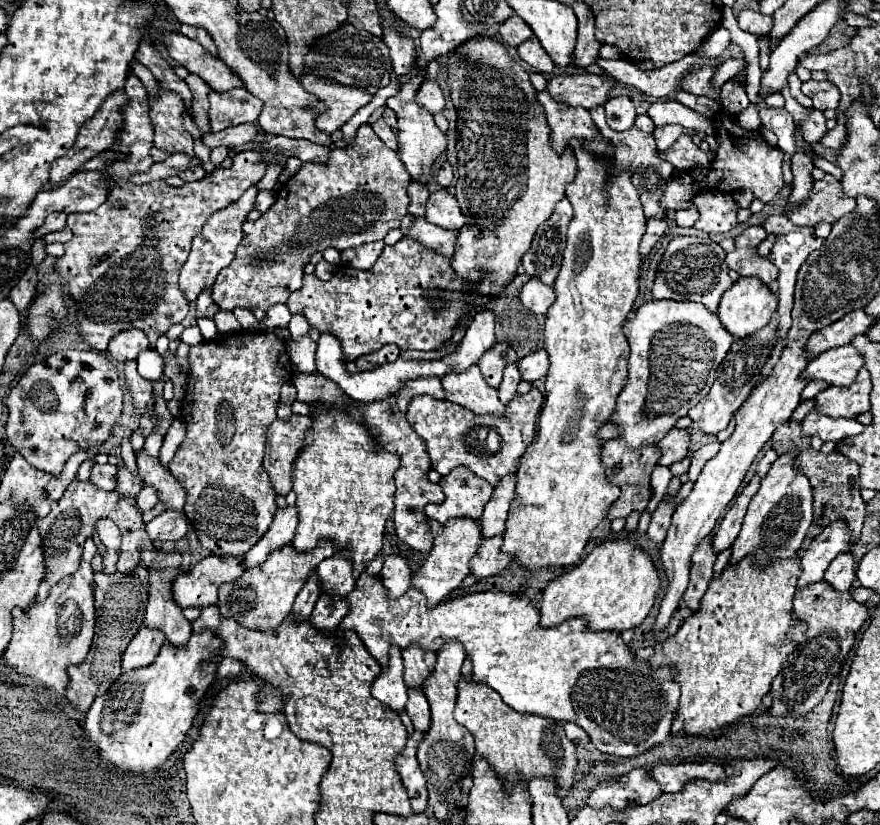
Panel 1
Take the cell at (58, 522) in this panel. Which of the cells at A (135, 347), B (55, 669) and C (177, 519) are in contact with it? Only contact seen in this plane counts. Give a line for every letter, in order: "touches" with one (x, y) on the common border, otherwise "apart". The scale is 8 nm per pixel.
A: apart
B: touches (69, 574)
C: touches (147, 534)

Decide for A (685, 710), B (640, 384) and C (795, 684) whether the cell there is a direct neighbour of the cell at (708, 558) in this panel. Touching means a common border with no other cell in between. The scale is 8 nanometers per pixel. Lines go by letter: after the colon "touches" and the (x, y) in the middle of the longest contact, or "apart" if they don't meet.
A: touches (704, 595)
B: apart
C: apart

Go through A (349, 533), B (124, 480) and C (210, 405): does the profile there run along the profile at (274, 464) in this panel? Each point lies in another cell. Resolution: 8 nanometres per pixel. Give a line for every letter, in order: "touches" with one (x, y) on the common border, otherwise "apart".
A: touches (300, 451)
B: apart
C: touches (264, 455)

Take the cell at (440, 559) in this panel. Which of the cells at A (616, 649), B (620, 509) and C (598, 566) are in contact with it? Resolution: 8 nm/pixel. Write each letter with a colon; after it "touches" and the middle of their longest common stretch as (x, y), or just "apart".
A: touches (425, 598)
B: apart
C: apart

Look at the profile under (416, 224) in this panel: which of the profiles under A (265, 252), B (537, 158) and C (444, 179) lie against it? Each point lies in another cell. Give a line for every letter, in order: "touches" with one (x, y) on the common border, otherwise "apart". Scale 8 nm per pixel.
A: touches (402, 218)
B: touches (454, 245)
C: apart

